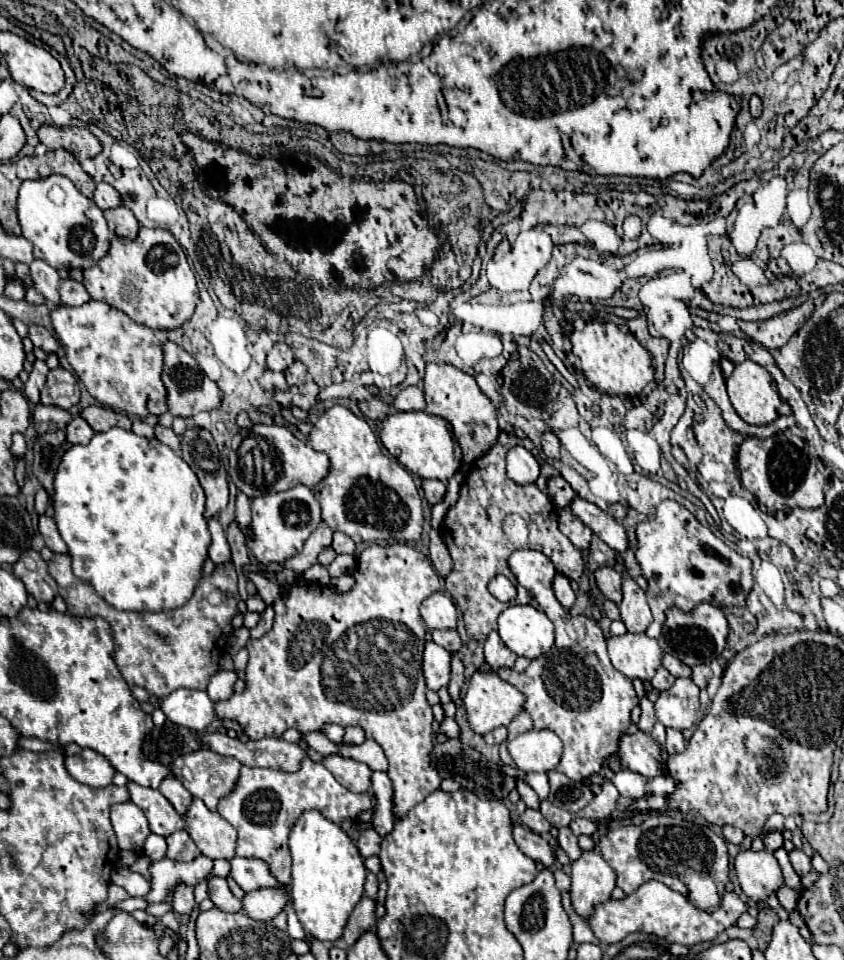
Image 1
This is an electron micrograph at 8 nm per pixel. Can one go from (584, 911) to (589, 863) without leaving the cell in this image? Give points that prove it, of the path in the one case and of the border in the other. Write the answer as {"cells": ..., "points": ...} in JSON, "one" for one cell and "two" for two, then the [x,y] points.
{"cells":"one","points":[[590,887]]}

